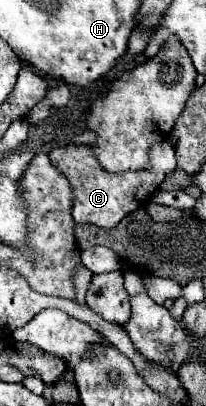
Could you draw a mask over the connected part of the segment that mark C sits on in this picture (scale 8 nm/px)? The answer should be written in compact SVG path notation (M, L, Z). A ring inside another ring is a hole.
M163 142L159 146L153 146L149 150L151 168L139 170L139 172L123 172L123 174L109 174L105 172L99 162L93 156L93 150L89 146L67 146L65 150L53 150L49 152L51 164L69 180L71 190L75 190L73 196L73 218L75 222L89 222L99 228L113 228L119 224L129 212L139 208L165 180L169 172L177 168L175 164L175 150L169 142Z

